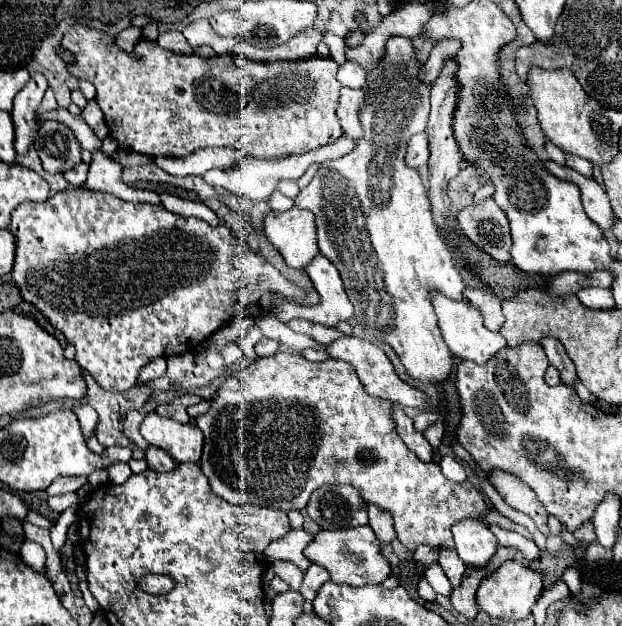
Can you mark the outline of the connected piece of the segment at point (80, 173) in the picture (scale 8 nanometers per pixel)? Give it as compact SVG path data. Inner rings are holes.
M81 162L79 166L75 166L73 170L67 170L63 176L65 176L65 180L71 184L71 186L83 186L83 182L85 182L85 178L87 178L87 170L89 170L89 166L85 164L85 162Z

